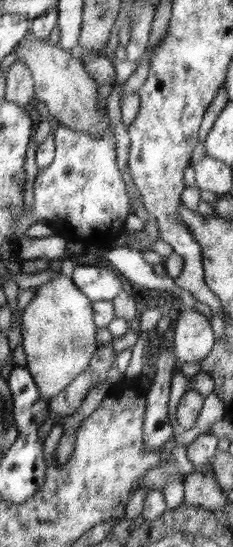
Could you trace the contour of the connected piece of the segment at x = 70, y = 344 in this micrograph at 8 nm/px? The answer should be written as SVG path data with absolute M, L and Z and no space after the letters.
M59 274L54 280L36 287L36 293L30 304L21 314L22 322L22 348L26 353L26 367L35 377L36 387L42 392L43 399L48 402L63 393L75 378L84 373L91 360L95 356L96 348L96 326L92 320L92 302L78 290L72 278Z

